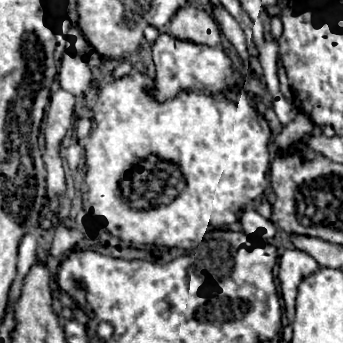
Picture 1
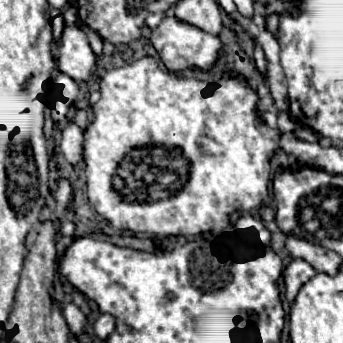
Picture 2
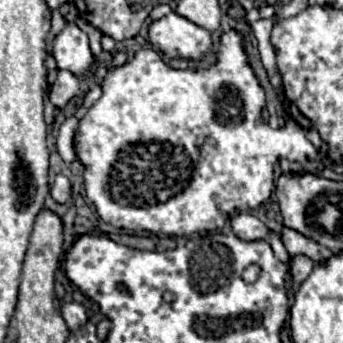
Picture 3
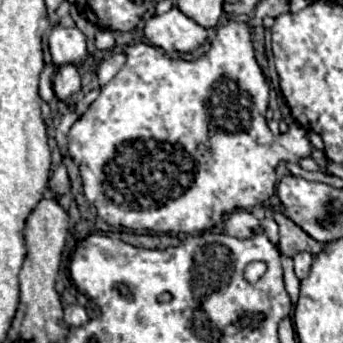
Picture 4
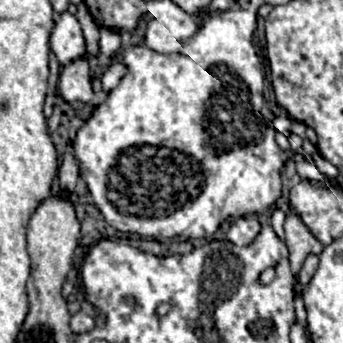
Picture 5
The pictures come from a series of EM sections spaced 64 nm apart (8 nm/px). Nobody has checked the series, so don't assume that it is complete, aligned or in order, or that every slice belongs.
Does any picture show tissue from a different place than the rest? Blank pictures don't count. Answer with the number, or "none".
none

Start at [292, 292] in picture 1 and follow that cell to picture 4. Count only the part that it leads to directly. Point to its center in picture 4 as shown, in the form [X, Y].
[303, 261]

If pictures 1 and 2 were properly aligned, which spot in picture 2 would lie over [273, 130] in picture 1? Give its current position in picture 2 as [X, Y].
[271, 140]

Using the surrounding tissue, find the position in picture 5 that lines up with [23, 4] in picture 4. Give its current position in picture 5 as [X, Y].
[31, 11]

